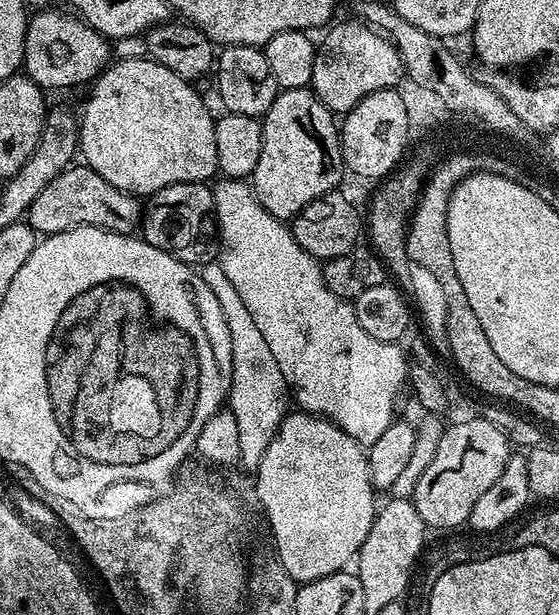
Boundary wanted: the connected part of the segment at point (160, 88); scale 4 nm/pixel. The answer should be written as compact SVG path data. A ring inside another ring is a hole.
M150 57L112 62L90 84L91 96L79 119L79 151L86 166L93 168L109 185L136 197L150 197L174 183L207 183L216 178L216 116L188 80Z

